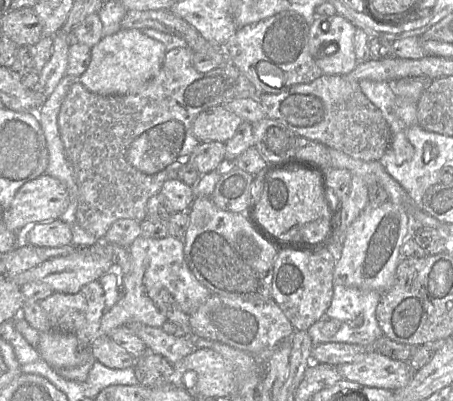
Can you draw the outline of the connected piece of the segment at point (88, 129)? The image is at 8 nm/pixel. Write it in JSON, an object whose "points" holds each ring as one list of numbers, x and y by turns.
{"points":[[189,47,166,52,159,73,139,92,131,95,99,95,75,81,67,92,58,114,58,127,65,156,77,184,76,219,80,226,103,241,110,226,119,219,141,223,147,217,149,198,160,192,168,178,175,179,176,170,200,144,192,131,194,118,202,111,238,98,258,98,255,86,233,64,198,72,192,64]]}

